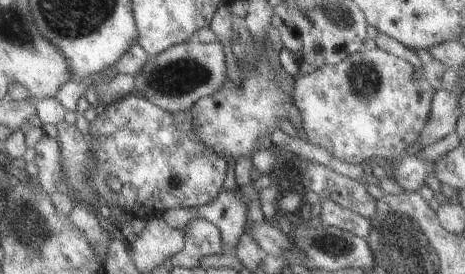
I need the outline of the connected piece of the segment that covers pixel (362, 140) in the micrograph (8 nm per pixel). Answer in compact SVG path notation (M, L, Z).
M374 48L357 52L336 64L325 64L308 75L295 75L292 83L292 103L302 120L302 129L311 144L319 145L334 157L348 164L360 164L372 159L393 159L406 147L416 143L418 133L430 117L432 87L406 61Z

